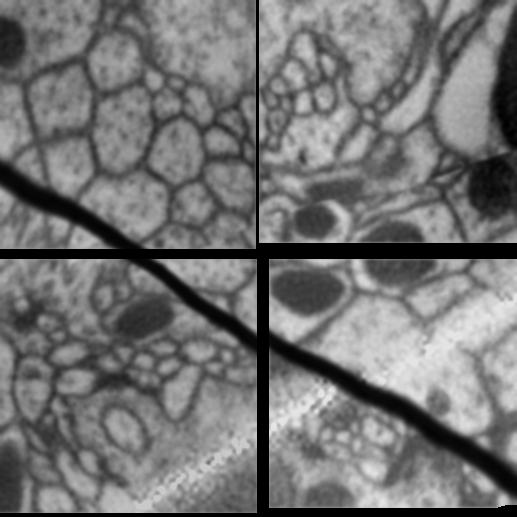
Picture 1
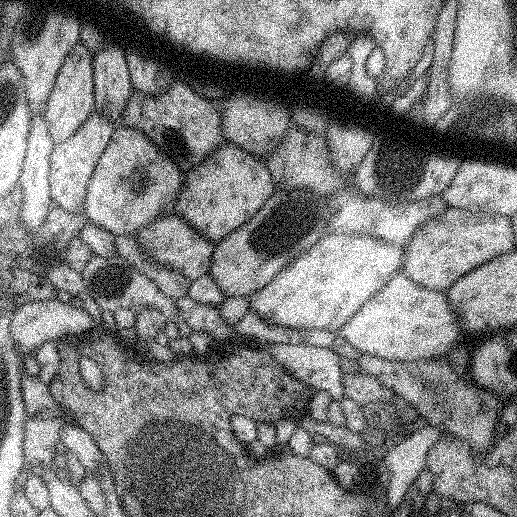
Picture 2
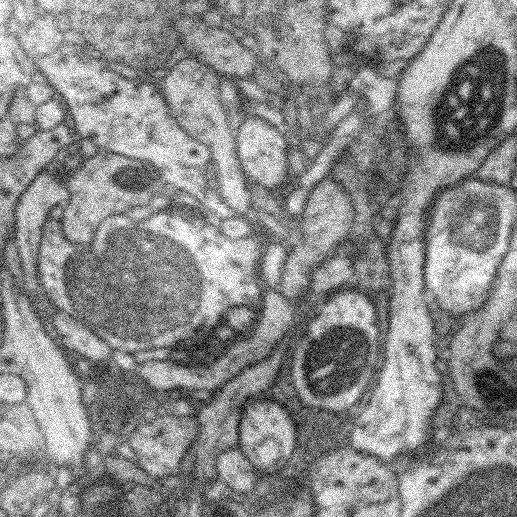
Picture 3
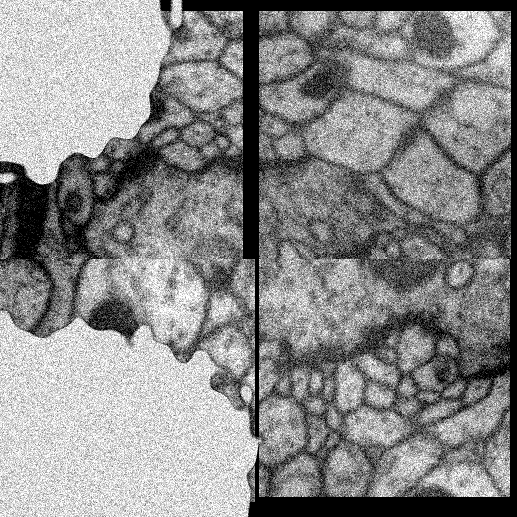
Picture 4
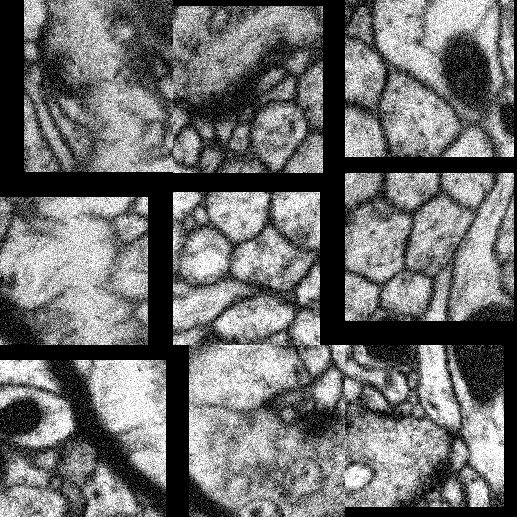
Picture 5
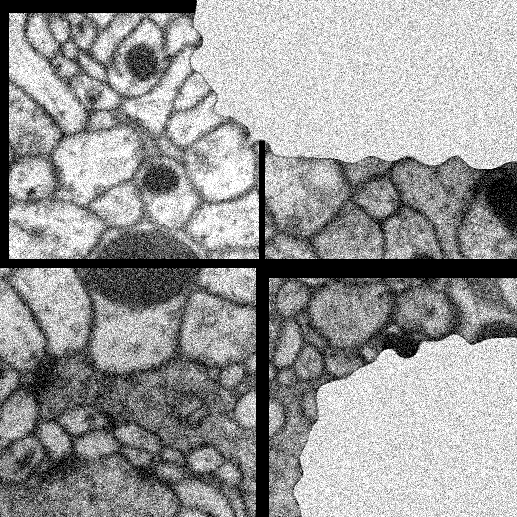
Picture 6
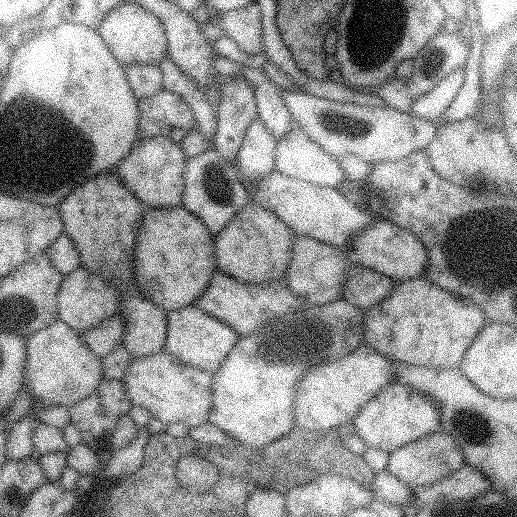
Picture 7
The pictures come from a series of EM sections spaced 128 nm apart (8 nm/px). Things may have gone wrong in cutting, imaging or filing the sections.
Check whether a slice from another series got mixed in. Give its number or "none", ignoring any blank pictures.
3

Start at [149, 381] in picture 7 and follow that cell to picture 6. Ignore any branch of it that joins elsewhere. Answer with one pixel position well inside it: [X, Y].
[216, 333]

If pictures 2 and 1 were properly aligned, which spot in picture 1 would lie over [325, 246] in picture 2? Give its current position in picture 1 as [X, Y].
[333, 311]

